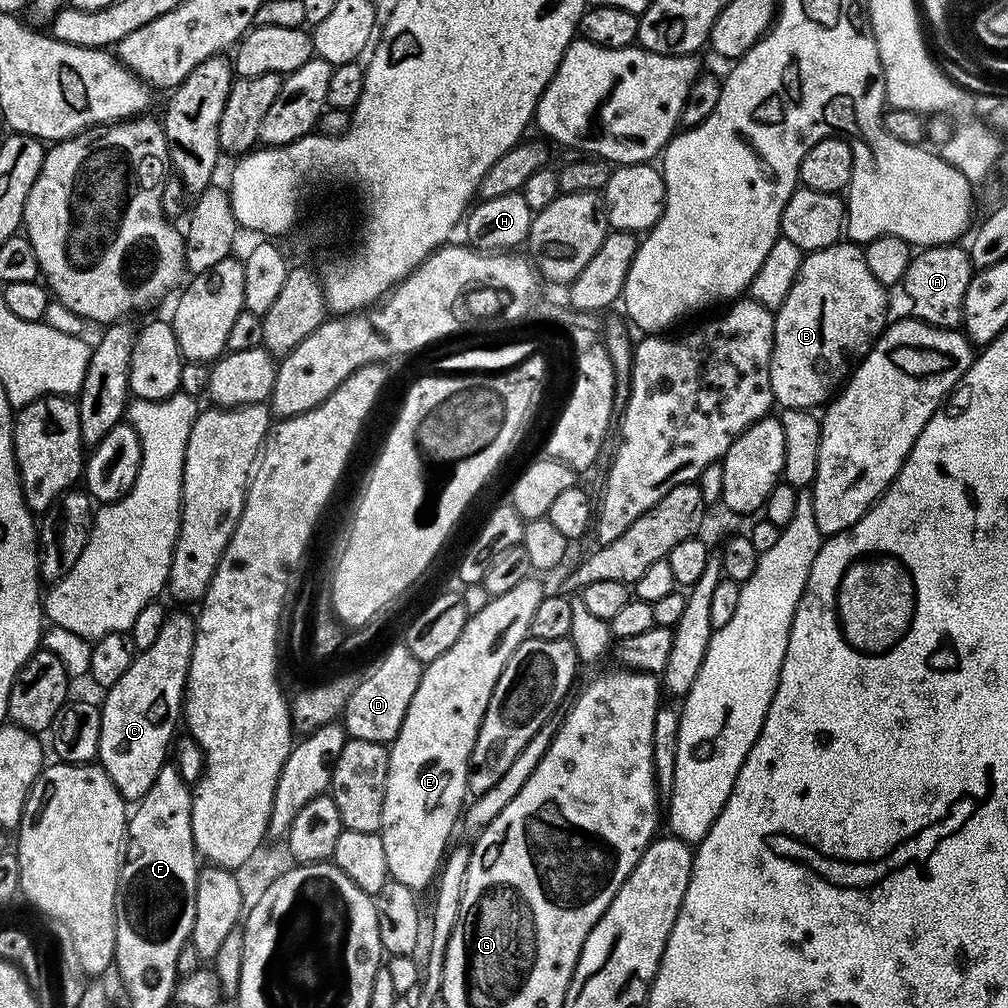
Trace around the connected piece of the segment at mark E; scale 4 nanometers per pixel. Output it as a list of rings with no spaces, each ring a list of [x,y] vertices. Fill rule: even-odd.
[[[539,579],[518,582],[517,588],[505,596],[495,597],[494,602],[482,606],[478,614],[469,616],[462,634],[458,634],[458,642],[454,642],[446,654],[424,665],[418,690],[414,690],[414,698],[410,698],[410,710],[406,710],[406,718],[402,718],[402,730],[398,730],[388,750],[390,770],[386,774],[386,798],[382,802],[382,826],[379,830],[382,846],[386,850],[388,875],[406,887],[420,890],[437,879],[442,861],[449,851],[448,839],[458,828],[466,804],[464,796],[469,795],[468,760],[472,757],[472,747],[486,714],[486,706],[506,662],[510,662],[520,643],[529,639],[530,618],[534,618],[534,610],[538,610],[538,602],[542,602],[543,597]]]

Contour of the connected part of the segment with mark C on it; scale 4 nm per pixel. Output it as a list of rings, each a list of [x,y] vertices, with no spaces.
[[[176,610],[180,612],[169,611],[162,622],[162,631],[158,633],[158,639],[154,642],[154,646],[150,646],[145,652],[139,653],[136,660],[130,666],[130,670],[126,670],[126,674],[122,674],[122,678],[118,678],[118,682],[114,682],[114,686],[107,689],[108,696],[102,703],[100,708],[100,721],[102,722],[102,730],[100,731],[100,750],[98,753],[99,767],[104,769],[104,773],[110,778],[110,782],[114,782],[114,786],[118,789],[125,801],[138,802],[146,794],[146,790],[150,790],[150,786],[154,786],[154,778],[158,778],[158,770],[169,759],[170,749],[174,744],[174,737],[176,732],[176,720],[181,719],[182,716],[182,697],[184,694],[184,687],[188,685],[188,671],[190,670],[190,658],[194,654],[194,638],[196,637],[196,621],[190,615],[187,616],[187,611]]]

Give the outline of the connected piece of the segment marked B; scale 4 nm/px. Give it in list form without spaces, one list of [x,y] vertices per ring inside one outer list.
[[[837,242],[803,257],[785,301],[774,312],[776,333],[770,358],[770,386],[772,399],[781,409],[816,410],[819,404],[827,405],[837,395],[849,375],[850,365],[863,357],[889,323],[888,292],[889,289],[870,274],[864,249],[857,243]]]

